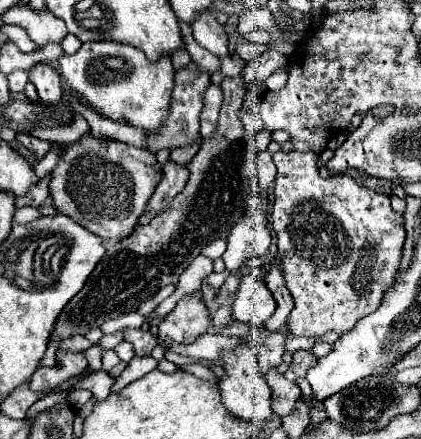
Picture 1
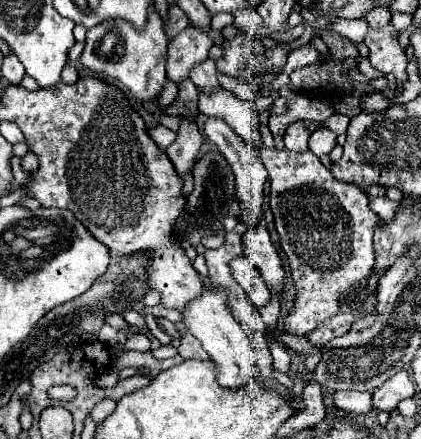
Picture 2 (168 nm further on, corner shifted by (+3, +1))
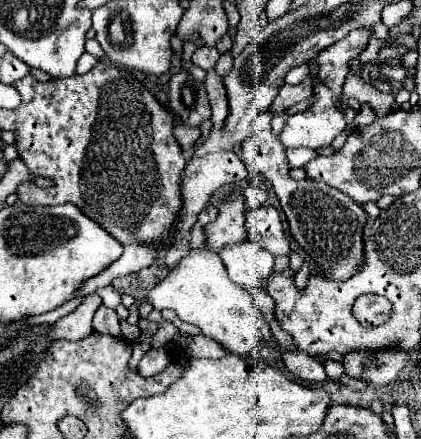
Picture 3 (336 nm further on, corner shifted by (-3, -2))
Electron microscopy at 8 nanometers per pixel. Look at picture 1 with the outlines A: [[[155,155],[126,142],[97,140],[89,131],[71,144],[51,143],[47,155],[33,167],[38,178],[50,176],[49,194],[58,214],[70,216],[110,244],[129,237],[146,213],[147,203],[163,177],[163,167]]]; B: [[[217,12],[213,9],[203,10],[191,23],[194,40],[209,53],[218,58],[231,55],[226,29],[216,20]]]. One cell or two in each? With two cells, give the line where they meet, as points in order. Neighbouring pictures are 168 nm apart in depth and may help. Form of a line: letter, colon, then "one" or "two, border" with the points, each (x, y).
A: two, border (63, 146), (59, 150), (58, 159), (50, 175)
B: one

